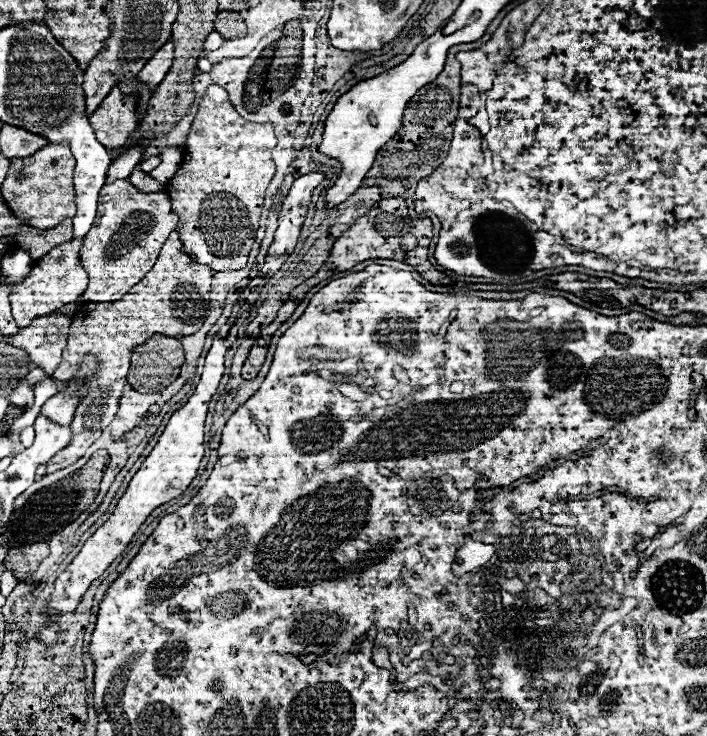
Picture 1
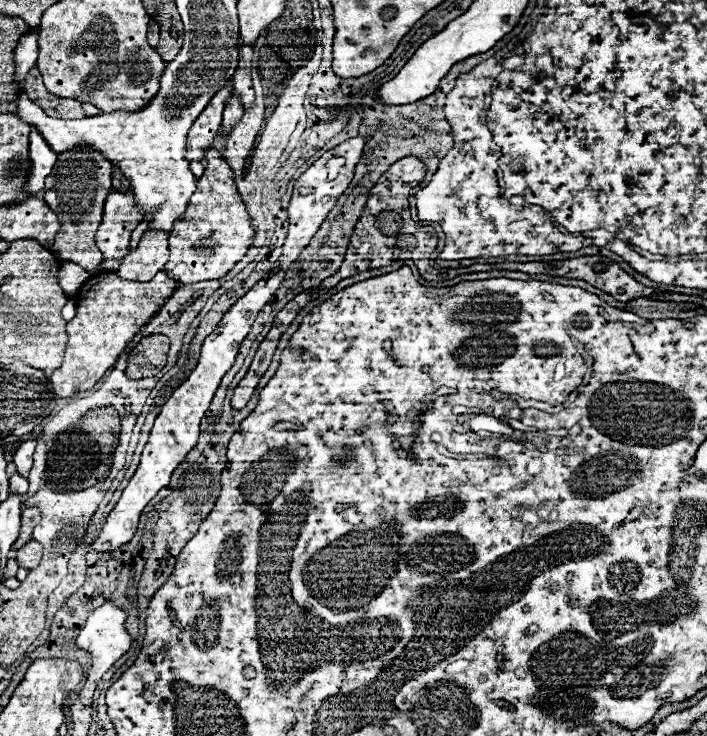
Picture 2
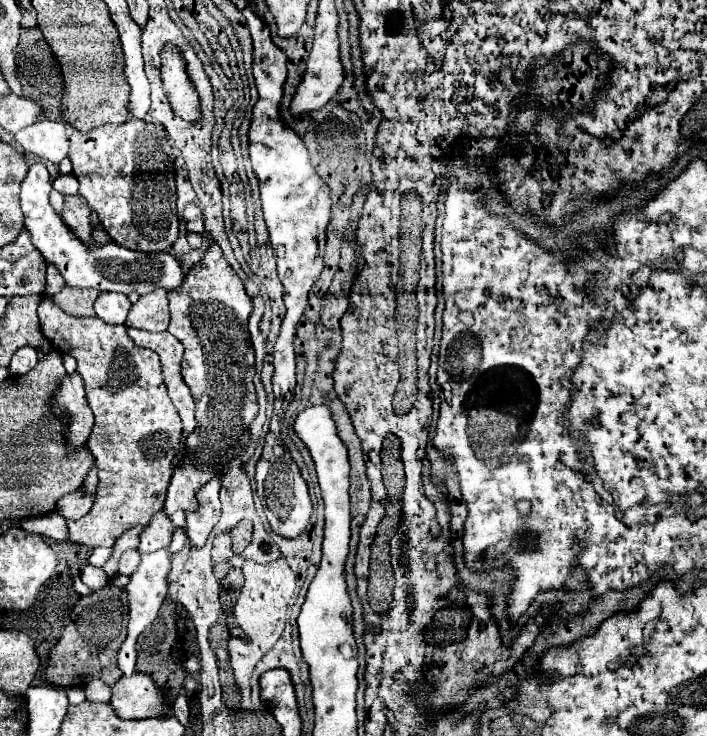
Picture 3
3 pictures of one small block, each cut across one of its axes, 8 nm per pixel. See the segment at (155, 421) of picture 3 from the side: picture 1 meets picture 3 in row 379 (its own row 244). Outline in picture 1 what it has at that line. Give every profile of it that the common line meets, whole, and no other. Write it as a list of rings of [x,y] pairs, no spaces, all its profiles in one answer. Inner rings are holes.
[[[114,180],[104,184],[98,194],[98,212],[94,224],[84,236],[84,244],[80,248],[80,262],[90,276],[82,300],[120,300],[156,264],[162,244],[172,230],[176,230],[176,216],[170,212],[170,200],[166,192],[142,194],[128,180]]]

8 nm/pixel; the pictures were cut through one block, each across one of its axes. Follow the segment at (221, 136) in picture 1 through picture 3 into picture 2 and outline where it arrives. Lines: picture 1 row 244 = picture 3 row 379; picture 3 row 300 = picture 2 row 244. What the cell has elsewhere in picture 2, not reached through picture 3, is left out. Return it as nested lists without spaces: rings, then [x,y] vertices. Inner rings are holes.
[[[210,148],[206,154],[204,174],[196,180],[196,192],[188,200],[184,218],[176,220],[170,232],[170,260],[166,262],[164,272],[182,284],[218,280],[244,258],[254,242],[254,236],[256,230],[242,202],[242,196],[236,190],[230,164],[218,150]]]

